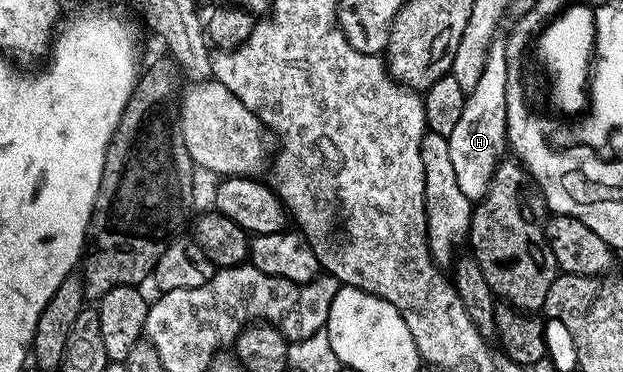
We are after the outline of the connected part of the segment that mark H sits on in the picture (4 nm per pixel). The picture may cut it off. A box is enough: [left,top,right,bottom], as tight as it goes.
[448,40,510,202]

